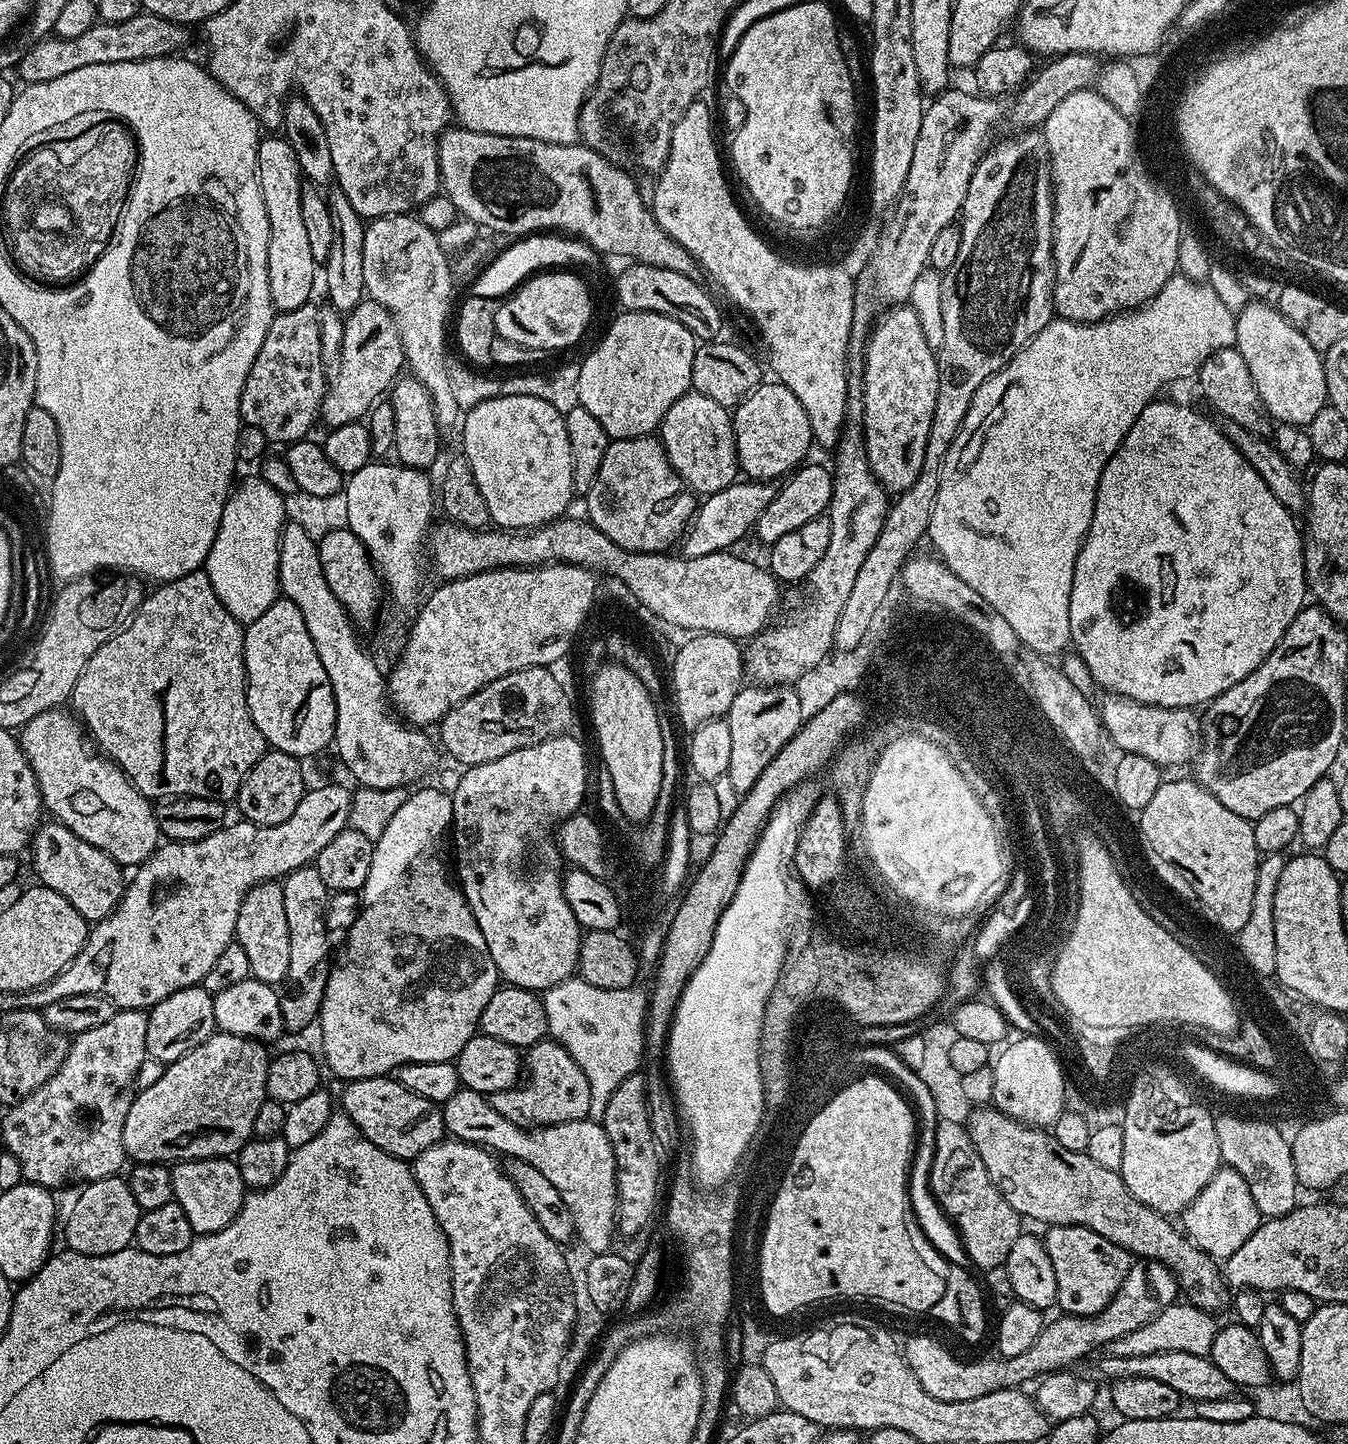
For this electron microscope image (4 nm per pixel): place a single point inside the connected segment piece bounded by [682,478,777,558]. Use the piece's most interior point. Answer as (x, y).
(722, 518)

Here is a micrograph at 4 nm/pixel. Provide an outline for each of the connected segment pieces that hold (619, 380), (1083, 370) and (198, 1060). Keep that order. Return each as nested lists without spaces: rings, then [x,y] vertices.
[[[657,312],[619,313],[600,345],[579,361],[579,407],[590,410],[612,440],[651,436],[666,418],[666,410],[692,388],[696,336],[682,322]]]
[[[1177,274],[1169,278],[1166,286],[1158,290],[1158,294],[1154,294],[1151,302],[1140,308],[1133,308],[1131,312],[1117,312],[1114,316],[1107,316],[1105,320],[1095,320],[1093,324],[1075,324],[1072,320],[1053,318],[1021,352],[1010,358],[1005,368],[998,370],[989,380],[982,382],[982,386],[978,386],[970,402],[970,410],[966,410],[966,418],[944,459],[942,482],[938,482],[938,498],[934,502],[934,514],[930,514],[927,539],[932,540],[933,546],[936,547],[933,548],[935,555],[943,560],[947,568],[954,570],[954,574],[958,574],[958,578],[962,578],[962,582],[966,582],[970,590],[982,594],[982,598],[986,598],[986,602],[990,602],[990,606],[994,606],[994,610],[998,610],[998,614],[1006,618],[1006,623],[1029,653],[1056,658],[1069,647],[1072,638],[1070,590],[1074,582],[1074,566],[1080,547],[1084,544],[1084,536],[1090,530],[1090,522],[1094,518],[1096,491],[1106,462],[1110,462],[1118,446],[1122,446],[1122,438],[1126,438],[1138,414],[1142,414],[1146,405],[1163,393],[1160,391],[1171,380],[1195,377],[1210,353],[1235,345],[1236,317],[1237,313],[1231,312],[1223,305],[1208,283],[1192,281]]]
[[[217,1030],[206,1038],[206,1042],[194,1046],[194,1050],[182,1054],[182,1058],[178,1058],[173,1064],[167,1065],[162,1078],[158,1078],[158,1082],[154,1082],[154,1086],[141,1088],[132,1097],[132,1105],[126,1114],[126,1126],[122,1126],[125,1157],[136,1164],[167,1164],[169,1166],[182,1160],[222,1160],[235,1157],[236,1153],[242,1150],[242,1146],[246,1146],[249,1140],[253,1139],[254,1118],[258,1115],[258,1109],[262,1107],[262,1102],[268,1095],[266,1074],[268,1073],[270,1052],[264,1048],[267,1047],[259,1040],[242,1038],[238,1034],[226,1034]]]

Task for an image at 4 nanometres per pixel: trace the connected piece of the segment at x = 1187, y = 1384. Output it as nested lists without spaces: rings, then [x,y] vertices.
[[[1166,1350],[1165,1352],[1155,1352],[1154,1354],[1142,1354],[1141,1356],[1131,1356],[1130,1358],[1118,1358],[1107,1354],[1096,1364],[1095,1375],[1101,1381],[1115,1382],[1122,1378],[1154,1378],[1154,1382],[1163,1382],[1170,1386],[1185,1401],[1195,1402],[1198,1400],[1226,1400],[1233,1395],[1234,1385],[1218,1366],[1208,1356],[1198,1354],[1186,1354],[1184,1350]]]

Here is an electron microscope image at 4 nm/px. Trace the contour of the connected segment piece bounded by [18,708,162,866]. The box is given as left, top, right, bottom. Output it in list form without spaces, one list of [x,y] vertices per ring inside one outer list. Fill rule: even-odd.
[[[46,710],[30,718],[30,722],[26,722],[18,732],[20,749],[34,770],[43,807],[52,811],[53,821],[65,824],[71,832],[78,834],[78,838],[82,838],[82,842],[90,842],[90,846],[98,846],[98,850],[110,854],[110,858],[114,858],[117,864],[139,866],[149,860],[162,843],[160,823],[156,821],[153,801],[143,796],[129,782],[128,775],[115,762],[98,751],[83,723],[71,711],[64,711],[68,710]]]

